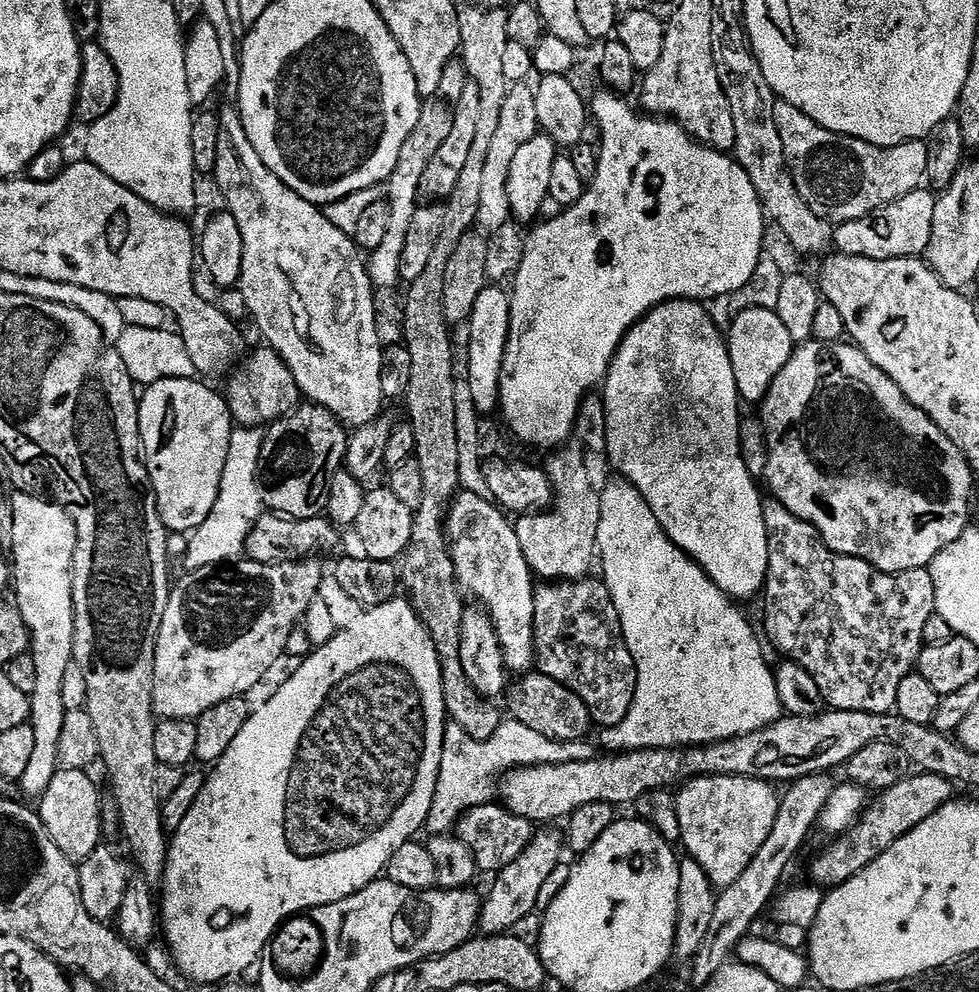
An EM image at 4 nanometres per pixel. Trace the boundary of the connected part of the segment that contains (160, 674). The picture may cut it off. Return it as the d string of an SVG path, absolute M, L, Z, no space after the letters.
M309 558L296 560L285 564L263 564L257 560L241 559L235 566L217 566L214 568L191 569L180 581L175 581L174 587L168 593L168 605L166 614L162 614L162 626L158 630L156 639L156 653L154 654L154 694L152 695L152 710L160 720L199 720L210 706L218 706L218 702L226 702L226 698L235 696L245 697L252 686L262 681L264 675L278 657L287 650L287 639L292 631L298 628L308 613L311 604L317 603L320 594L320 583L326 577L326 571L319 564L319 559Z

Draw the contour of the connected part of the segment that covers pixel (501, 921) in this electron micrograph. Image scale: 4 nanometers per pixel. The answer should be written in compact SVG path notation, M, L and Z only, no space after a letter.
M537 831L532 837L530 846L510 862L501 872L495 873L492 889L488 896L483 897L480 905L479 931L486 936L503 936L511 933L512 927L526 914L537 911L536 901L541 887L545 885L546 878L553 873L554 868L562 863L560 856L560 844L562 848L562 836L556 832Z

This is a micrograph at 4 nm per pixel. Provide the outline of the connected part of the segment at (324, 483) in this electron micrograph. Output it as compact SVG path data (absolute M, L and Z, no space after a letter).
M301 403L295 412L275 421L267 429L258 462L258 486L265 509L294 520L323 517L330 482L345 463L349 439L349 429L321 404Z

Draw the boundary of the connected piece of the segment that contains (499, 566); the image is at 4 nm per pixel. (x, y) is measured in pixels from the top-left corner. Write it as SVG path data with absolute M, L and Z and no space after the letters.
M461 491L448 509L446 535L461 593L472 595L487 612L504 652L504 667L509 673L524 674L536 663L532 623L537 585L532 584L534 573L518 546L515 523L507 518L492 500Z

